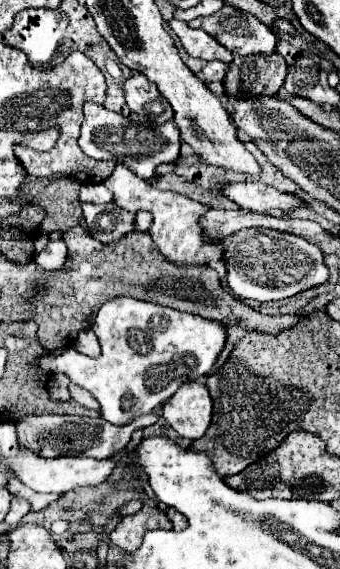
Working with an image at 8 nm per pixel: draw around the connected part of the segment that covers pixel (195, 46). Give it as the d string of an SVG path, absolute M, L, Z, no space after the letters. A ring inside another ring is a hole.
M175 18L169 22L169 26L177 34L177 38L181 40L183 48L187 50L187 54L191 58L201 58L201 60L207 60L207 62L221 60L225 64L233 62L233 54L229 54L217 40L207 36L207 32L193 30L185 22L175 20Z

